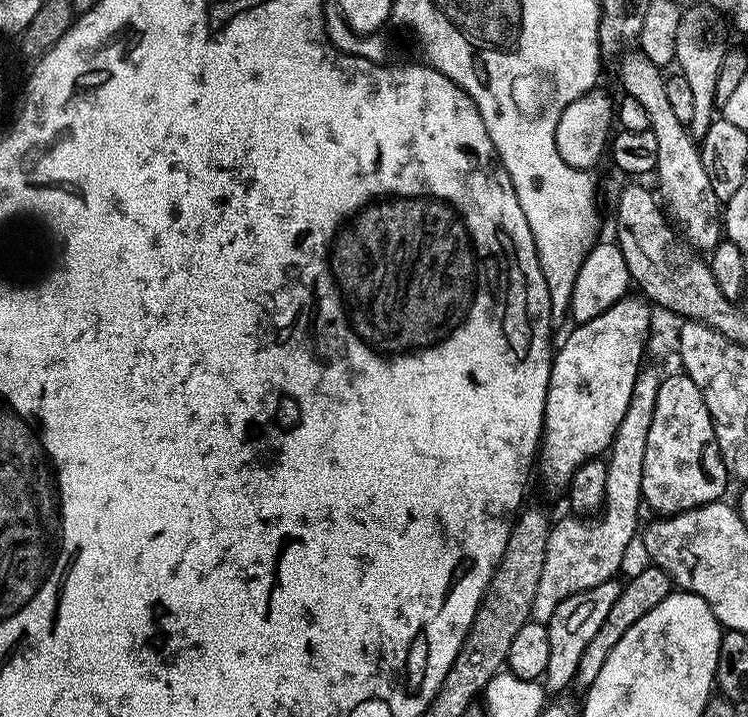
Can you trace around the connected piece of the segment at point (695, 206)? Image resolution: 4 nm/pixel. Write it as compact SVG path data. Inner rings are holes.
M639 50L625 52L618 61L619 68L623 91L630 98L642 102L650 117L650 130L654 138L658 138L658 166L654 179L660 183L658 196L667 215L675 221L678 228L680 223L679 231L693 249L715 248L722 239L722 201L714 194L714 186L710 186L710 178L706 174L704 159L700 157L697 141L691 131L682 122L678 122L669 100L666 99L665 73Z

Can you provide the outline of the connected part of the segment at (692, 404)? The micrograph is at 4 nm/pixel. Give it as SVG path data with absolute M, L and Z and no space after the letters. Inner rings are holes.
M665 375L660 381L658 402L654 402L654 422L650 422L650 438L646 438L646 458L642 466L643 503L647 507L649 504L661 517L717 503L730 481L704 396L688 375L679 375Z

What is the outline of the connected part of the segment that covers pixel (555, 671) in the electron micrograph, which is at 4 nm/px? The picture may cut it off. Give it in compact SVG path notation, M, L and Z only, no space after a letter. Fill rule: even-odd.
M613 578L602 582L602 586L594 586L566 598L546 621L550 634L550 662L544 671L542 683L549 693L560 694L563 693L560 692L563 688L573 687L578 662L582 662L582 652L586 650L586 646L590 646L590 638L598 634L602 622L606 622L606 614L610 614L614 602L618 602L622 589L621 581L618 581L619 579Z

